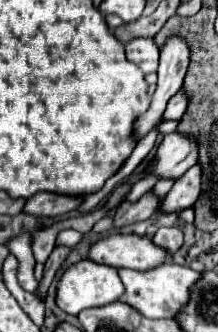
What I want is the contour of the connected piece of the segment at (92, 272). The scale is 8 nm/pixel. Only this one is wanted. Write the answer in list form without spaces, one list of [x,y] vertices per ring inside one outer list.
[[[81,260],[77,264],[71,264],[63,272],[63,276],[61,276],[59,284],[57,284],[55,302],[57,302],[57,306],[63,312],[67,312],[71,316],[77,316],[85,308],[105,306],[109,302],[117,302],[123,292],[125,292],[125,288],[123,288],[123,282],[121,282],[121,278],[119,278],[119,274],[117,274],[115,268],[103,266],[103,264],[95,264],[91,260]]]

